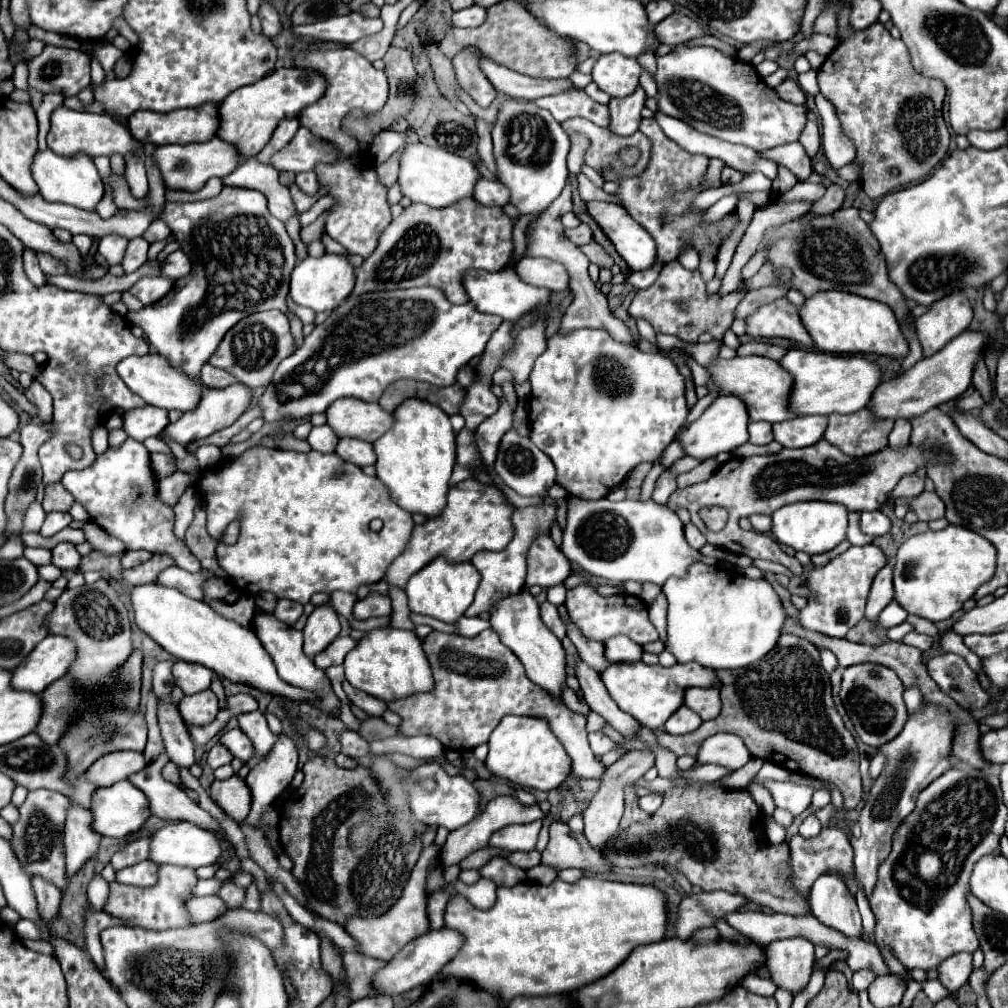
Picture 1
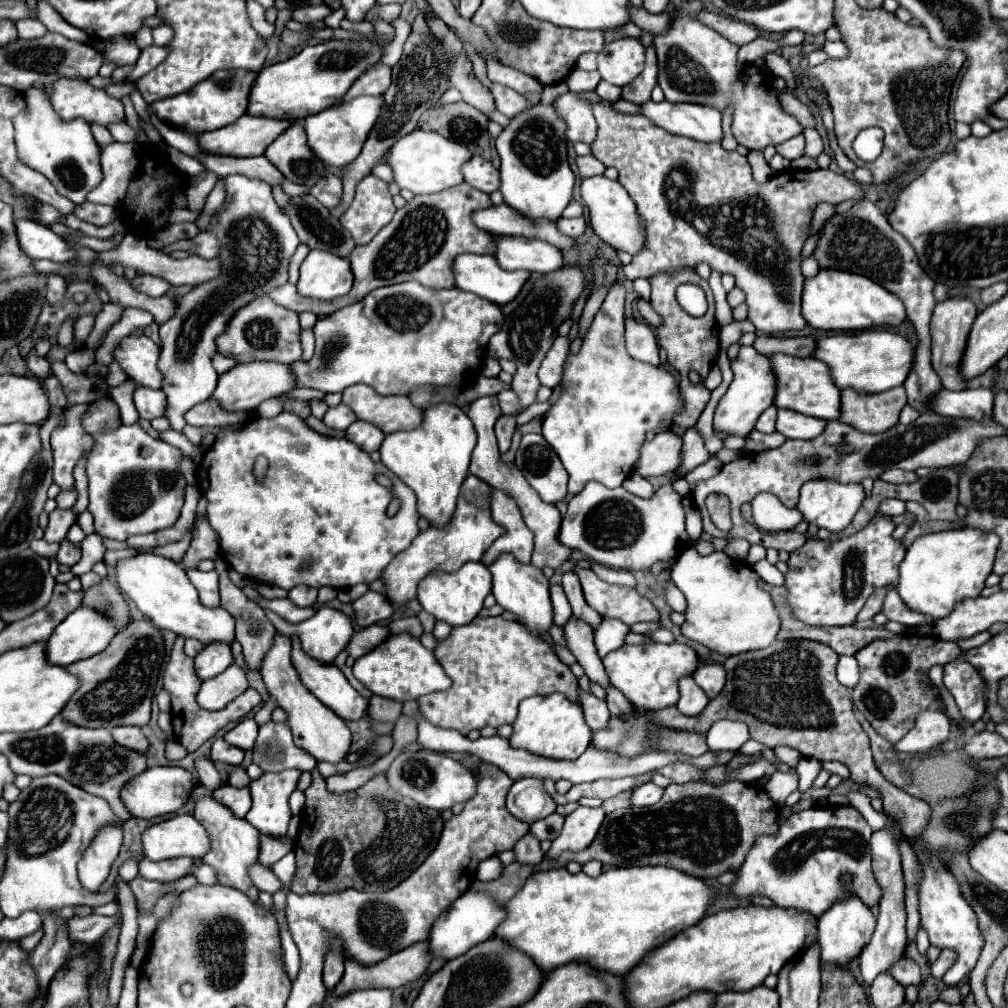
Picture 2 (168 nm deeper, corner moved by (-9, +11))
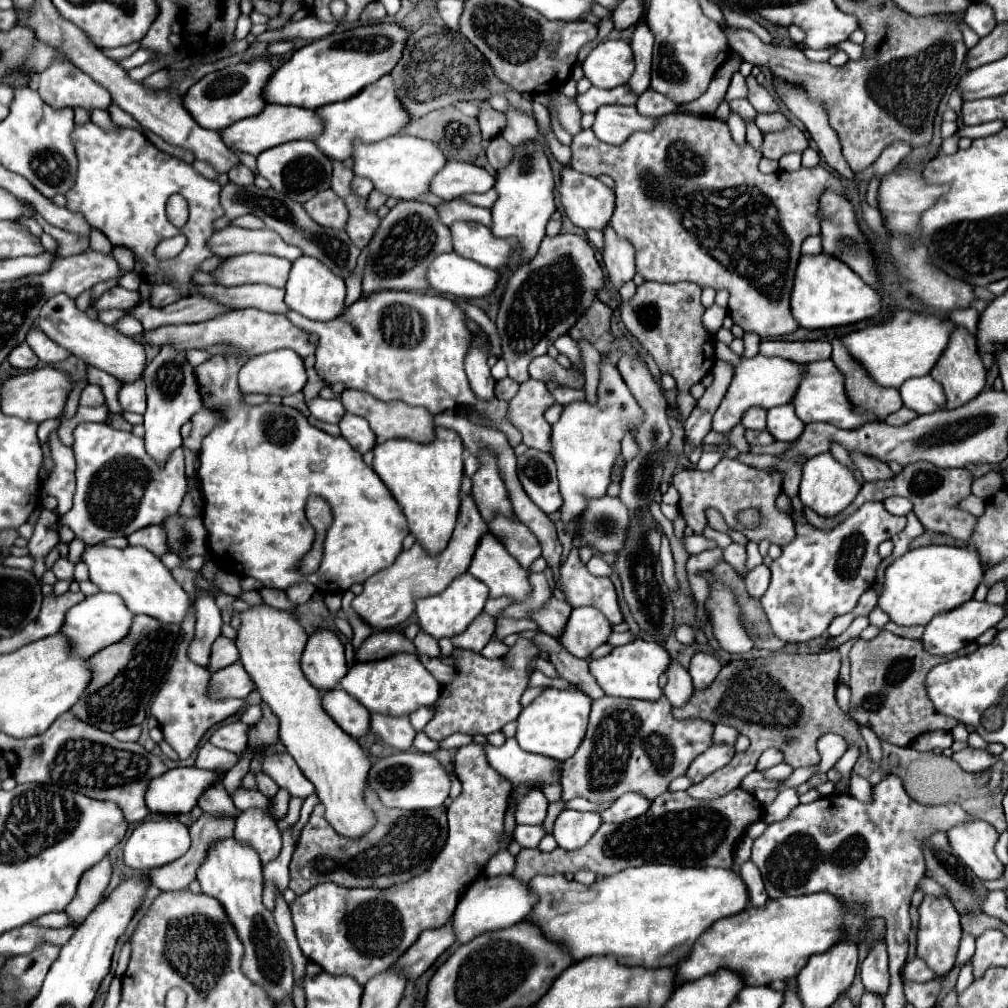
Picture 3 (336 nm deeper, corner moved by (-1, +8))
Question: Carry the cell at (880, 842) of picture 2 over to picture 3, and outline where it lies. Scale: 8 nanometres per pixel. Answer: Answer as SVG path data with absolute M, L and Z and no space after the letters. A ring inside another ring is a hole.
M874 941L868 957L860 965L860 977L866 991L886 995L888 991L888 951L886 941Z

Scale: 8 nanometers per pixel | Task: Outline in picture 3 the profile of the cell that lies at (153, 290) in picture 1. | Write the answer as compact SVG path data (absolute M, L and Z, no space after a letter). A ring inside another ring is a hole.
M120 285L112 287L110 291L106 291L100 299L94 301L94 311L102 311L102 309L132 309L134 305L140 303L140 293L138 291L128 291Z

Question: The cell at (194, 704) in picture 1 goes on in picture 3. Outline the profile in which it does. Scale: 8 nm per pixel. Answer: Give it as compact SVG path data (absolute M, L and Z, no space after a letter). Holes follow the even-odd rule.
M234 663L226 669L212 673L208 683L208 697L212 699L228 699L228 697L242 697L246 699L248 693L254 689L250 675L244 671L242 663Z

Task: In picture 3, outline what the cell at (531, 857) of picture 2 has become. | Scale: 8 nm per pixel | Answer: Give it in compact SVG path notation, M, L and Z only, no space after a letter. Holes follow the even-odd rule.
M518 825L512 837L514 837L514 841L520 843L522 849L536 849L544 835L546 833L544 833L542 825Z

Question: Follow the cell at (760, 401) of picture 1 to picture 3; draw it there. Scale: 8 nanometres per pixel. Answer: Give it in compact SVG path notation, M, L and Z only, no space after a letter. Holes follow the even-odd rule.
M832 359L826 361L816 361L816 363L808 363L804 367L802 373L802 381L796 389L796 395L790 401L794 405L796 415L804 421L804 423L816 423L816 421L824 421L842 429L850 429L850 427L860 427L868 421L872 421L872 415L858 415L852 411L846 393L844 393L844 383L842 383L842 373L834 367Z

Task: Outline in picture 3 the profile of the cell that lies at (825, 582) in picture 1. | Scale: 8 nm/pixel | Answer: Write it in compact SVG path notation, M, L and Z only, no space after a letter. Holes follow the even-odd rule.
M864 503L850 519L840 523L832 531L820 531L806 523L804 517L796 519L796 539L782 549L782 557L778 557L772 565L772 581L768 591L762 595L762 607L770 619L774 633L784 641L806 643L826 633L830 621L842 613L848 613L856 607L860 595L868 591L876 581L876 569L882 563L878 555L878 545L892 535L900 533L906 525L906 517L890 515L882 503Z

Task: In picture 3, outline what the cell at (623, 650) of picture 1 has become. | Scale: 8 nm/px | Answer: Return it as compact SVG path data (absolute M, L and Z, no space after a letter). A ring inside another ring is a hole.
M596 607L572 609L562 635L562 647L580 659L588 659L590 653L604 645L612 633L610 621Z

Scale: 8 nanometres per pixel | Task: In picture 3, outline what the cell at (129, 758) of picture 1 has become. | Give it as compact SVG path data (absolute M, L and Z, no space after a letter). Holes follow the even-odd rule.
M140 725L118 729L118 731L114 731L112 735L114 735L118 741L138 741L138 737L140 737Z

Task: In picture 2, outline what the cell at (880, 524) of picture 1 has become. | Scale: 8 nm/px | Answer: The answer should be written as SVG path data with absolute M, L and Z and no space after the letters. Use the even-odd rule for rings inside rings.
M884 500L880 504L880 512L886 516L900 516L906 512L906 502L904 500Z

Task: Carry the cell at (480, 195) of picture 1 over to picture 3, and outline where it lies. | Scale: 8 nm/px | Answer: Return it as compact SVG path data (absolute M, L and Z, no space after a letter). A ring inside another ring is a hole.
M448 161L434 177L432 193L442 199L456 199L464 193L486 193L494 185L494 177L474 163Z

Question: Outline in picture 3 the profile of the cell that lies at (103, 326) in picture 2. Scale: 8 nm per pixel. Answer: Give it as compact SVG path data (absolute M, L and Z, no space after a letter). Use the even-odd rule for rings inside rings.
M32 327L30 335L26 337L26 343L28 343L30 349L32 349L42 361L46 361L46 363L62 361L62 359L66 359L66 357L72 355L70 351L62 349L60 345L56 345L50 337L46 337L46 335L44 335L40 329L36 329L36 327Z

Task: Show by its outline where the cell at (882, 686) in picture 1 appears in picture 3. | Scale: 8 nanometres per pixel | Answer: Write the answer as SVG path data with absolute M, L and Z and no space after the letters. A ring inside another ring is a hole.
M884 629L870 641L860 637L850 649L850 717L856 719L860 725L868 725L880 739L892 739L892 743L898 747L908 747L922 731L950 731L958 721L954 717L938 713L926 693L928 671L938 663L948 661L950 657L954 655L932 655L924 649L922 641L904 639ZM898 685L906 685L906 689Z

